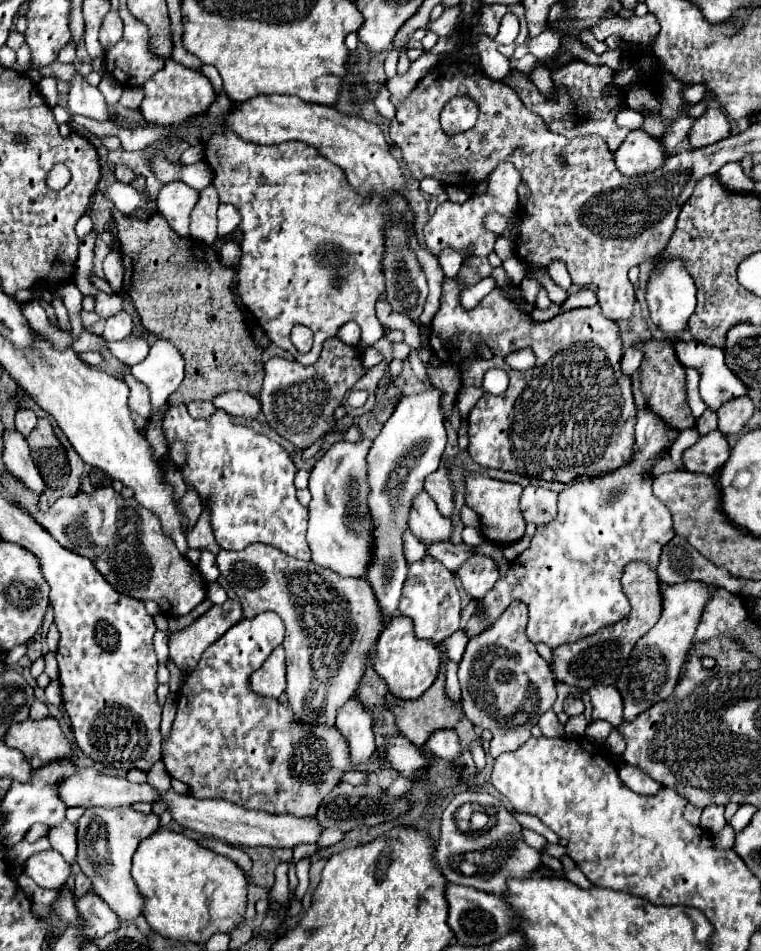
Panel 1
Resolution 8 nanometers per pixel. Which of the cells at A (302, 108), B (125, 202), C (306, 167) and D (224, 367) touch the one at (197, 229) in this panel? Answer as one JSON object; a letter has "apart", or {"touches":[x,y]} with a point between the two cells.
{"A":"apart","B":"apart","C":{"touches":[217,192]},"D":{"touches":[199,240]}}

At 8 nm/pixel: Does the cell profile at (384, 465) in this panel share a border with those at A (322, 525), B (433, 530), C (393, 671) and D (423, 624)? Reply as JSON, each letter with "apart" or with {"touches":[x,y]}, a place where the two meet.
{"A":{"touches":[369,510]},"B":{"touches":[411,506]},"C":{"touches":[390,617]},"D":{"touches":[401,589]}}

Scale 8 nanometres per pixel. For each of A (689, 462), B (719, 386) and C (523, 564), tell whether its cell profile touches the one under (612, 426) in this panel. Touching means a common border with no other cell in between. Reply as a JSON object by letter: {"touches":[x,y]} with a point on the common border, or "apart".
{"A":"apart","B":"apart","C":{"touches":[621,464]}}

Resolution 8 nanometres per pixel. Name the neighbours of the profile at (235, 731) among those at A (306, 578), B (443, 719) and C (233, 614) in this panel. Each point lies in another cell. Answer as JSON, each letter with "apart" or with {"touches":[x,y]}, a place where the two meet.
{"A":{"touches":[277,615]},"B":{"touches":[411,740]},"C":{"touches":[213,643]}}

